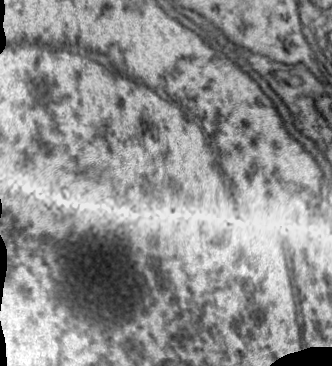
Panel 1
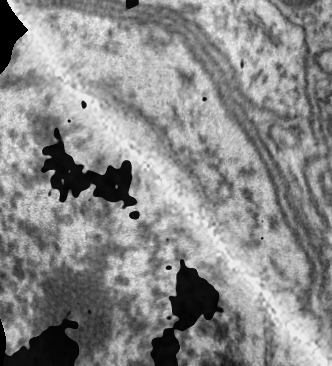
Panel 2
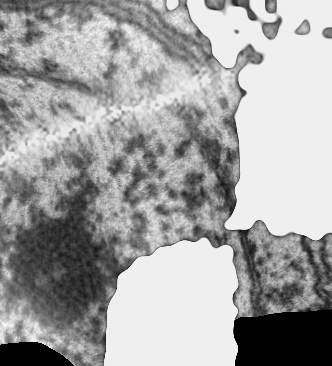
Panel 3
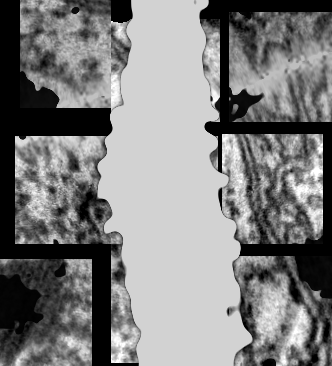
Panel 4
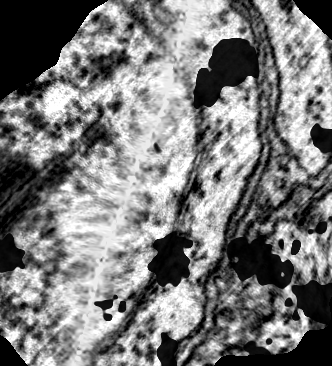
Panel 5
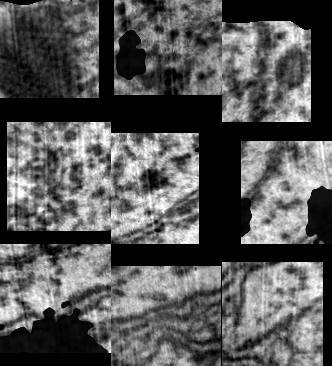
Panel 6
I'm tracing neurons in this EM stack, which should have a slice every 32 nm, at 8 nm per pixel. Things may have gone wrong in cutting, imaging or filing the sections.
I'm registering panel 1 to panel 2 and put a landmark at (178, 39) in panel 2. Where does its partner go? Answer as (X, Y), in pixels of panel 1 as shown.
(150, 4)

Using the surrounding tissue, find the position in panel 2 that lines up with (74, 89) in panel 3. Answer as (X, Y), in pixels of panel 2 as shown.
(128, 113)

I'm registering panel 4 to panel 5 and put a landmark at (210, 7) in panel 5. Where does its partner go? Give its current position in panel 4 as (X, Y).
(75, 24)

